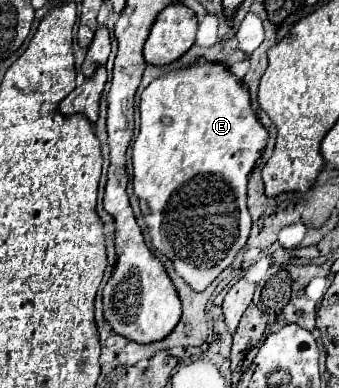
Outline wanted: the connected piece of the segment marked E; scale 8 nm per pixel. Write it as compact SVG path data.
M210 62L194 64L150 82L140 96L140 114L140 134L132 154L134 194L140 200L152 246L172 260L174 270L192 290L204 290L232 264L250 236L246 186L270 134L250 106L248 88L226 66Z

